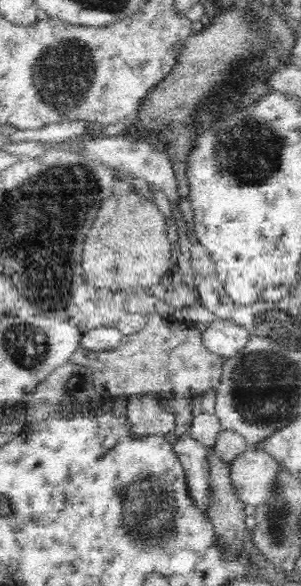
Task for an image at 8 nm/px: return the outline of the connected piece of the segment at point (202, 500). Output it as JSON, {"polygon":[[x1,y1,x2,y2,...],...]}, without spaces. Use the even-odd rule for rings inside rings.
{"polygon":[[191,431,183,435,175,444,175,451,187,473,188,489,195,498,195,504,201,512,207,512,209,499,209,460,207,455,211,449,205,448,191,436]]}

